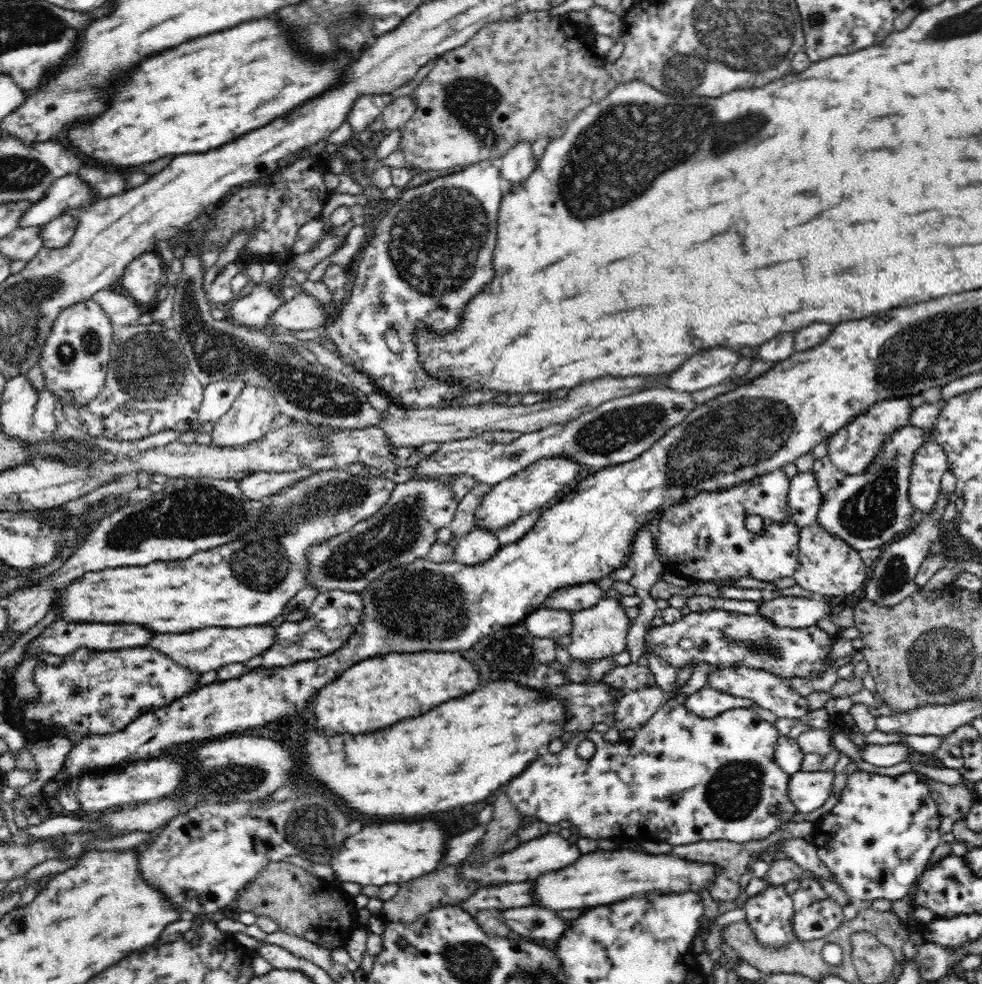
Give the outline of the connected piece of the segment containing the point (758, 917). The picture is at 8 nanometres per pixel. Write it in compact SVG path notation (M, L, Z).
M772 885L756 896L743 897L741 905L744 907L748 927L753 931L757 942L769 950L782 950L788 944L798 942L794 933L794 907L793 900L783 885Z

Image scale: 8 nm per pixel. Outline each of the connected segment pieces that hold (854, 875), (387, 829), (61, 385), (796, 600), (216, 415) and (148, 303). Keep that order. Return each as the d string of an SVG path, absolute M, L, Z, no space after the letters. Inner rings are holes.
M856 770L849 774L841 800L832 811L813 823L812 845L816 847L820 860L835 874L842 890L861 902L863 900L907 899L914 892L917 880L929 864L934 849L940 844L941 814L934 802L929 786L918 779L916 772L903 773L895 777Z
M394 822L364 826L358 834L344 841L343 851L333 856L330 865L337 874L338 883L358 882L362 886L403 884L440 866L446 838L448 830L438 822Z
M93 297L65 308L56 317L37 365L44 373L44 390L56 396L59 404L83 407L102 392L115 328Z
M811 595L810 597L785 596L766 598L762 603L759 613L767 616L778 626L788 628L806 628L816 625L832 610L827 597Z
M241 378L231 379L224 385L222 382L212 382L205 386L202 392L202 402L198 408L198 420L192 424L191 429L196 429L200 423L206 423L209 420L215 423L226 413L245 386L245 380Z
M150 250L150 254L142 254L128 264L120 282L137 303L152 309L156 292L164 281L164 271L162 259L158 258L158 254L154 256L154 251Z

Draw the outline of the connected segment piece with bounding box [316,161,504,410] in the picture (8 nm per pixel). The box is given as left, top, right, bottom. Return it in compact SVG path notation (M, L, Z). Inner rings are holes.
M490 161L471 164L459 172L443 177L436 177L434 180L428 181L423 185L404 190L396 201L389 205L387 214L381 220L378 220L376 228L374 228L374 236L372 236L372 240L368 242L368 245L364 247L362 259L356 267L356 278L352 281L352 288L348 292L346 302L326 322L324 330L320 333L321 338L316 338L316 340L321 344L323 343L322 338L332 342L335 345L333 353L336 357L343 361L343 363L354 367L358 372L367 375L372 380L375 390L396 405L402 405L414 410L427 408L445 409L446 407L454 406L452 402L456 401L458 406L462 406L459 404L459 401L461 399L463 400L464 393L470 392L468 386L460 386L457 380L454 382L449 376L446 376L446 378L441 378L441 376L437 378L436 376L436 378L433 378L431 374L428 374L419 359L417 346L415 345L415 334L422 329L430 329L430 331L434 331L438 335L452 332L460 324L460 316L462 316L464 306L468 304L468 300L472 300L472 296L476 296L476 292L484 290L484 286L494 278L492 252L494 252L494 244L496 244L496 226L498 226L497 220L503 193L504 182L502 177L500 177L498 164Z

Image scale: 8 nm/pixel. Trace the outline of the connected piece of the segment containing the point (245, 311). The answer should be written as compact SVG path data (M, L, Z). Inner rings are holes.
M266 283L256 285L250 294L233 299L228 305L230 321L243 327L261 329L271 324L273 314L284 304L278 291L270 290Z

